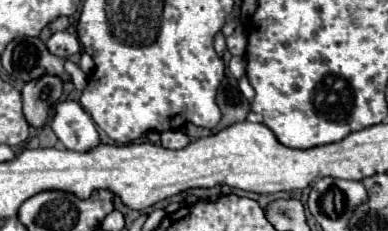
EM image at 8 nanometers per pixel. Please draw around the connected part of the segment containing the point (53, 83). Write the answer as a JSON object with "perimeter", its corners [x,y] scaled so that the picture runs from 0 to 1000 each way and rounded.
{"perimeter":[[[106,329],[101,346],[80,346],[59,372],[59,485],[80,545],[111,545],[126,476],[131,433],[157,424],[162,398],[162,338],[157,329]]]}

